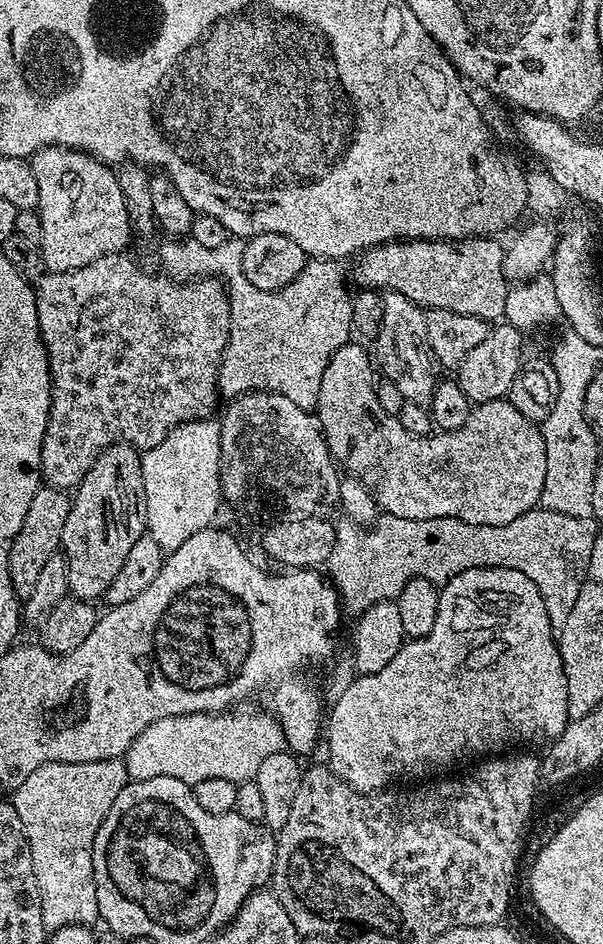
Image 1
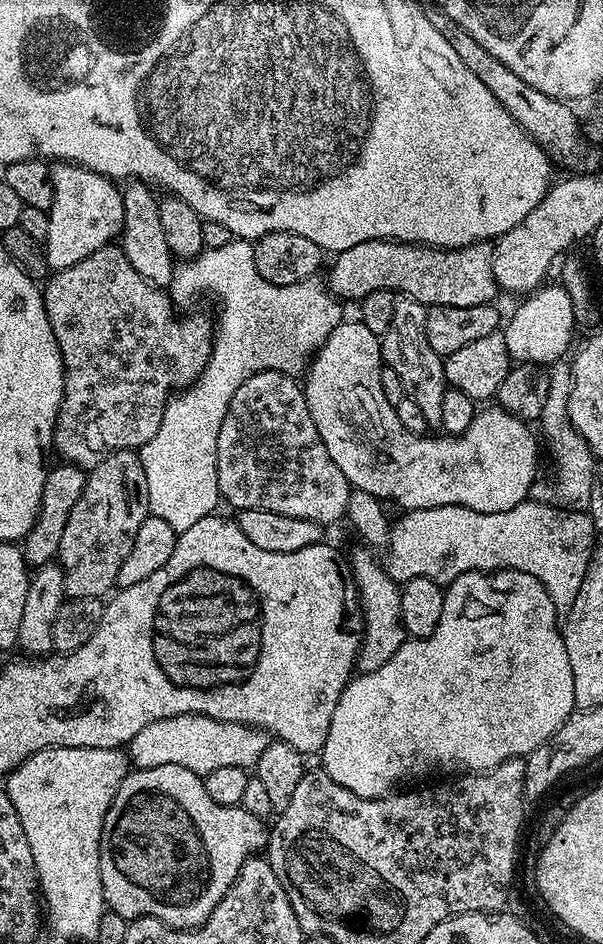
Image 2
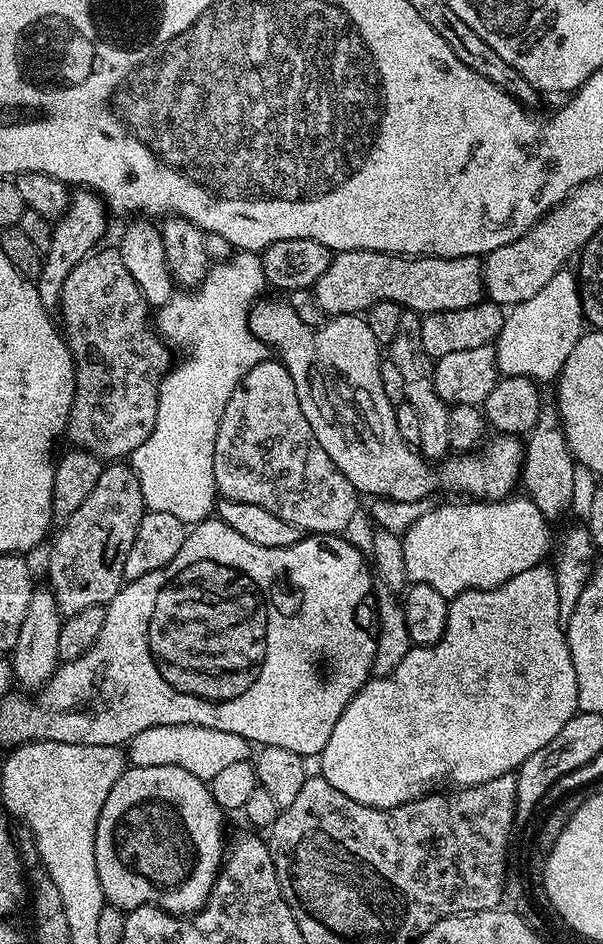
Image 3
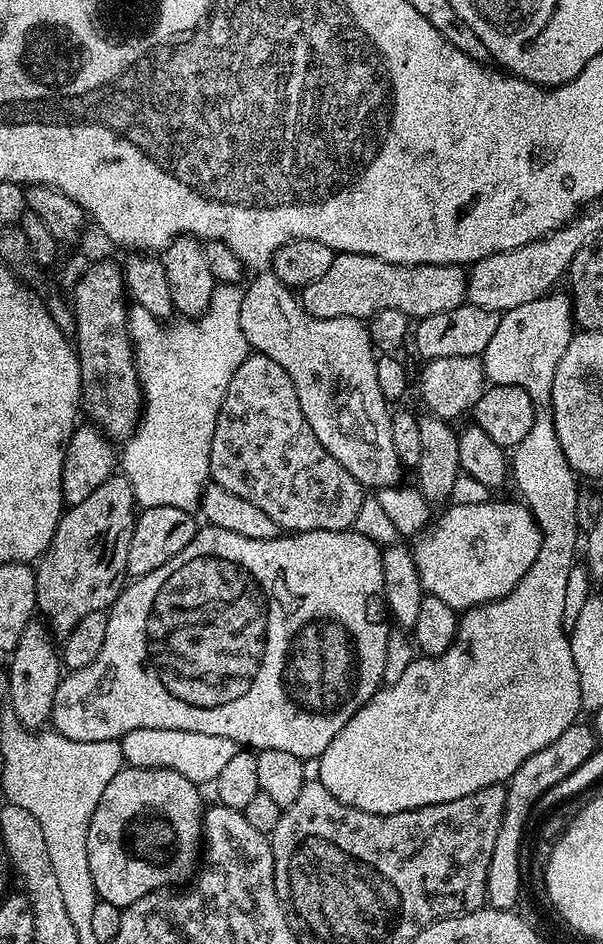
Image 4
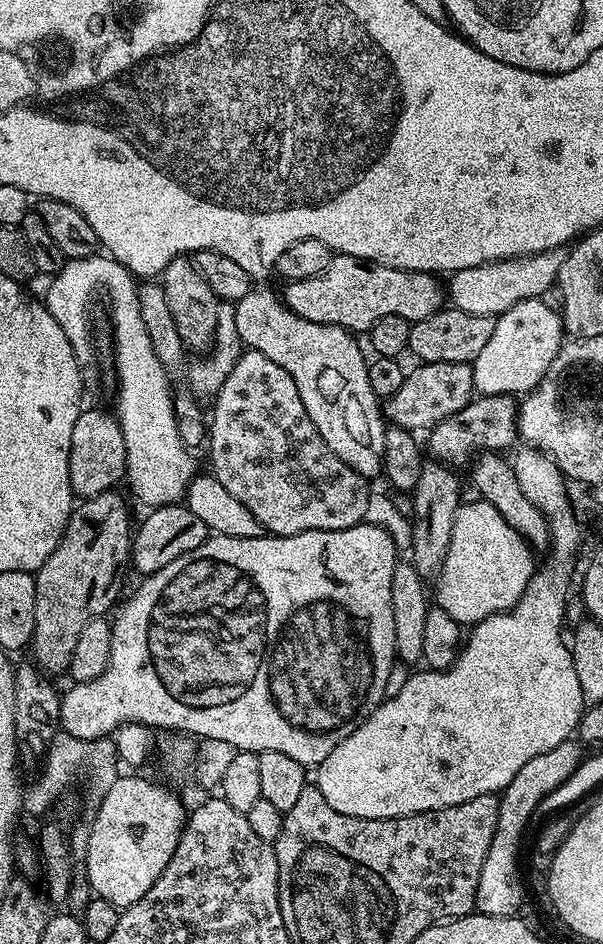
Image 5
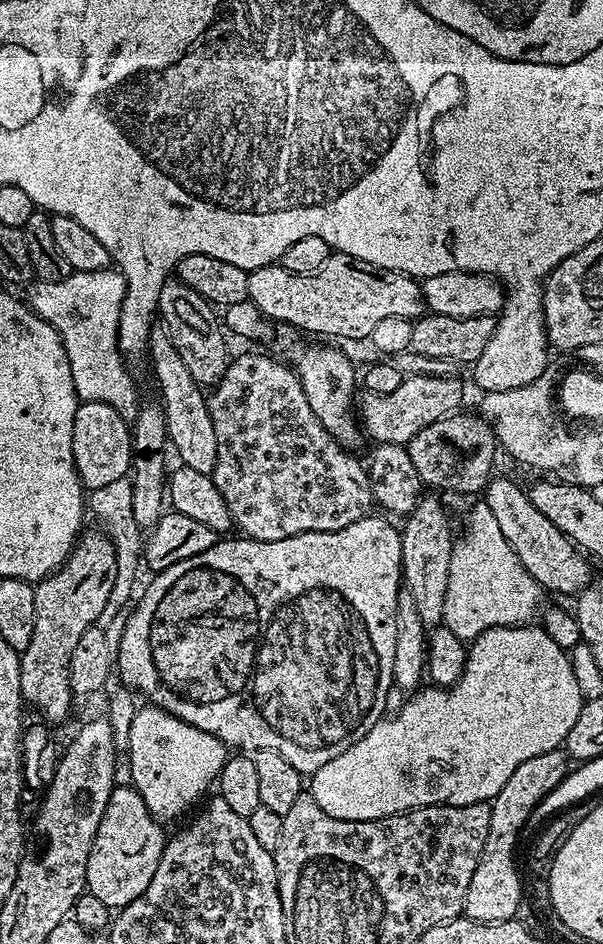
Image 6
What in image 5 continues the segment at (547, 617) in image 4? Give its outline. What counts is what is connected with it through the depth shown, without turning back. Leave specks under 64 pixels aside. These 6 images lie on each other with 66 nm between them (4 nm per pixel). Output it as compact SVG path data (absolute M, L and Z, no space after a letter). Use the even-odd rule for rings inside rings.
M543 299L520 300L516 305L507 312L507 319L512 319L516 323L516 329L513 330L512 336L516 340L503 340L497 338L486 342L482 354L472 361L472 377L476 392L482 396L506 396L509 394L527 394L533 392L542 382L543 375L550 367L559 346L566 339L564 322L560 319L560 313L555 307L547 308ZM539 450L523 451L513 451L510 463L518 486L522 486L522 494L526 494L526 498L530 498L530 502L534 502L534 506L544 515L548 523L548 546L546 549L548 557L545 558L544 565L541 568L539 565L533 571L522 598L518 598L518 602L513 608L509 608L507 612L488 616L479 624L471 625L469 632L472 633L469 636L467 633L460 649L460 655L456 657L451 668L423 670L424 672L413 671L397 697L385 699L377 708L373 708L369 716L365 716L363 722L348 733L345 740L340 741L338 746L334 746L330 750L330 754L324 756L323 762L315 769L314 786L322 794L322 798L326 798L326 802L330 802L334 806L334 810L338 810L340 814L350 814L354 818L366 818L367 820L385 820L395 816L409 816L415 812L438 810L446 806L458 806L462 802L470 802L470 798L475 796L499 794L510 782L510 778L514 778L514 774L518 774L518 770L522 770L522 766L526 766L526 762L530 762L530 758L534 758L534 754L544 754L546 750L552 750L554 746L569 739L577 731L580 718L584 714L586 701L582 694L582 682L578 682L578 670L574 670L572 649L566 643L566 636L564 640L563 634L560 633L560 627L564 624L564 607L568 604L568 587L572 584L572 575L576 576L578 572L576 555L580 552L580 522L572 513L572 500L568 497L567 488L569 485L566 483L566 477L560 471L559 465L552 461L551 456L547 456Z

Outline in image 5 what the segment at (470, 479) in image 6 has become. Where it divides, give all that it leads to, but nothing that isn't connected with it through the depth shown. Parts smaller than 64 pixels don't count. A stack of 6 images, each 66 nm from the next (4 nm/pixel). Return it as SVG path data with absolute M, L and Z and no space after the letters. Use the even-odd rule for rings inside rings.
M477 395L458 414L440 420L427 433L426 448L437 452L439 463L455 465L456 456L475 457L482 452L500 452L511 449L518 440L518 400L515 395Z

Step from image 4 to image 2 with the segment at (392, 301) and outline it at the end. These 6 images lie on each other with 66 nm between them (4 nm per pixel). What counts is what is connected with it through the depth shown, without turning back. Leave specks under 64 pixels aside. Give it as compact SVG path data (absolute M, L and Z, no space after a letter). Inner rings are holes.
M399 240L360 242L338 254L326 275L326 284L333 296L341 301L359 300L374 290L387 290L425 306L482 306L493 303L498 289L492 265L492 248L487 243L471 244L465 248L434 248L423 244L402 244Z

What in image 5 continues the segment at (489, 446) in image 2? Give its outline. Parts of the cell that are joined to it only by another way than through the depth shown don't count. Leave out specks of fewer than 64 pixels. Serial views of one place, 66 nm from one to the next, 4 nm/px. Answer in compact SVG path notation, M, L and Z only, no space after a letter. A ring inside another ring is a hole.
M252 286L245 297L234 304L234 326L238 326L241 345L245 349L266 354L270 362L278 362L290 378L294 378L294 386L298 386L298 394L302 394L302 406L306 406L306 414L310 414L310 422L318 426L318 434L322 434L322 442L338 454L346 466L350 466L359 476L365 478L379 477L384 459L384 430L386 417L382 411L382 400L374 394L370 386L368 360L360 349L355 335L337 324L319 324L310 322L298 314L294 314L284 305L283 299L276 296L264 286Z

